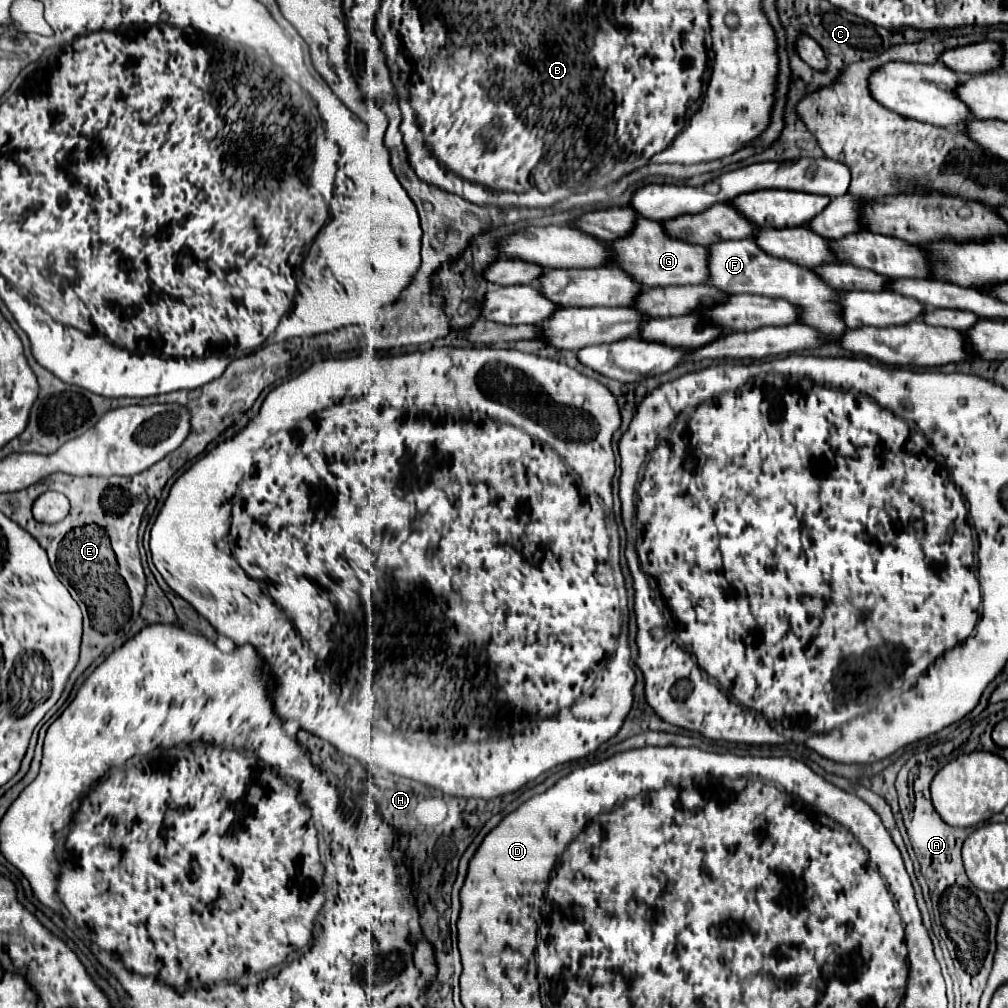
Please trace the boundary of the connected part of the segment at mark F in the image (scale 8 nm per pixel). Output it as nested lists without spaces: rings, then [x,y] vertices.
[[[750,239],[722,241],[722,243],[710,245],[708,269],[710,269],[710,279],[706,279],[706,285],[714,285],[722,293],[752,293],[752,295],[766,295],[772,299],[786,299],[798,309],[796,323],[818,327],[818,333],[826,333],[826,337],[830,335],[840,337],[846,329],[846,325],[840,319],[836,289],[826,285],[810,269],[766,255]]]

